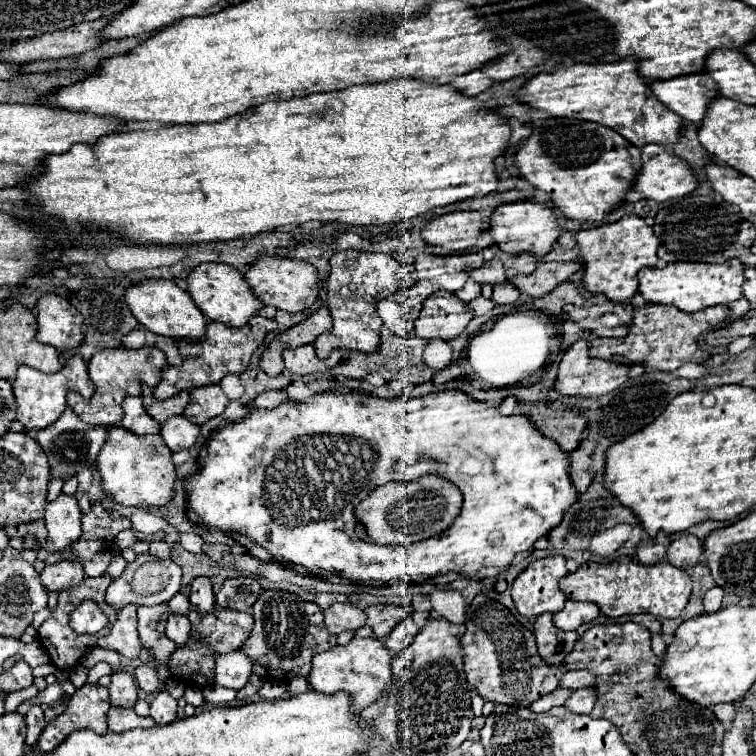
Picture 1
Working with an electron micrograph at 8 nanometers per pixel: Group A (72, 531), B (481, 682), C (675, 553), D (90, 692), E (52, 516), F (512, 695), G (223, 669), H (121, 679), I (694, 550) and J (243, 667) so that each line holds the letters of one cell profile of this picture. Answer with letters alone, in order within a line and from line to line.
A E
B F
C I
D
G J
H

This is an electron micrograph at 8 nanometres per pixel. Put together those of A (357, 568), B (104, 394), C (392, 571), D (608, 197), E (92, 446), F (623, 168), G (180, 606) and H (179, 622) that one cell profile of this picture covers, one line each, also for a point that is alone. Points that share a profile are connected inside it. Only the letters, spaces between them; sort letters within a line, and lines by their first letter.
A C
B
D F
E
G
H

